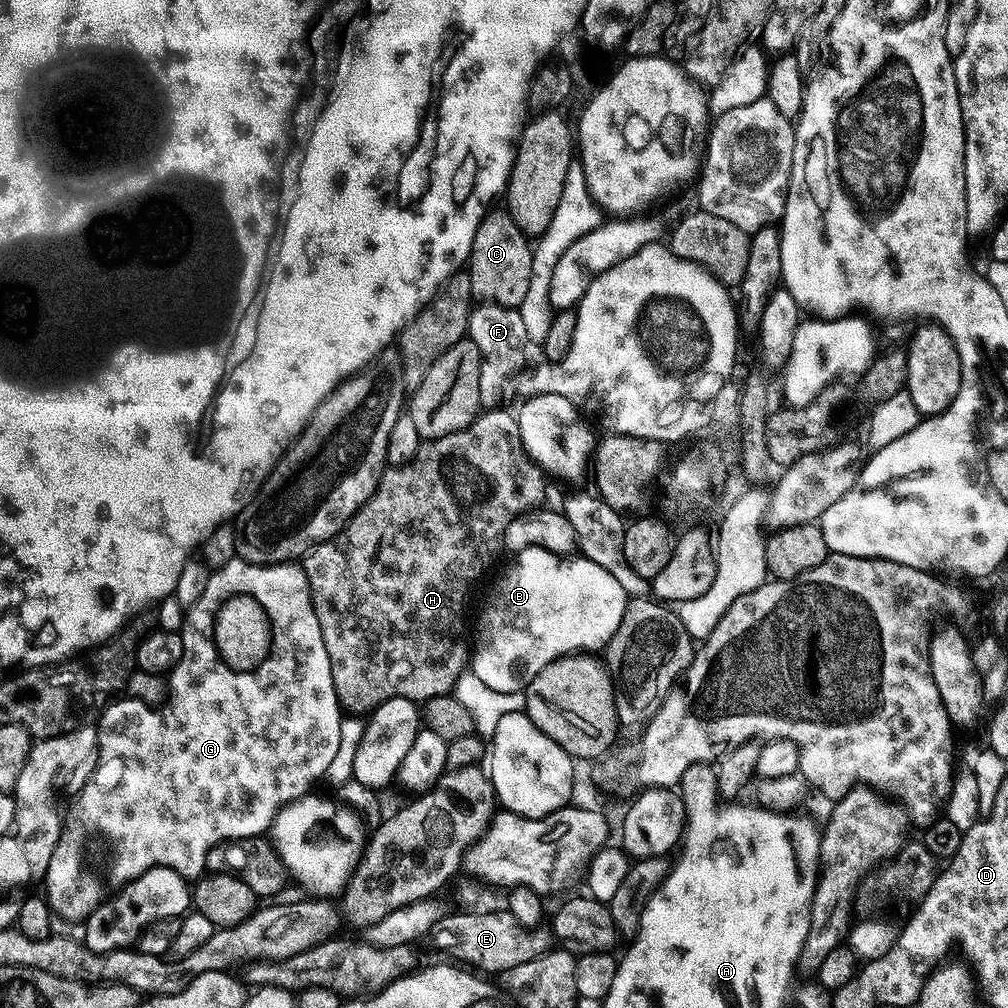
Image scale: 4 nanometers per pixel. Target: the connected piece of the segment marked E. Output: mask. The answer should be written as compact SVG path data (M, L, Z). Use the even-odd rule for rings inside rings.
M507 910L441 915L440 921L428 931L426 940L427 943L432 943L434 951L444 955L441 957L484 974L489 974L488 972L506 974L514 966L522 966L534 958L543 956L550 948L550 932L547 927L539 926L525 930Z

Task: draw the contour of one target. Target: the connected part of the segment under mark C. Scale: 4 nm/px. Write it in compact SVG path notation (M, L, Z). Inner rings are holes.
M506 210L489 211L482 218L474 234L472 253L468 256L466 271L470 278L472 295L477 301L519 308L526 290L530 290L533 245L524 237L525 229Z

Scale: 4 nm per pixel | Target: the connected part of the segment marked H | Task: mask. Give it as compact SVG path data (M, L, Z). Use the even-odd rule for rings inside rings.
M481 411L476 420L470 422L470 426L446 434L442 438L423 441L415 458L410 462L385 467L374 494L352 515L348 525L334 538L314 546L304 553L302 567L310 582L314 610L318 614L318 626L322 626L322 638L326 642L326 654L330 654L334 690L340 700L341 709L348 711L349 708L352 711L349 713L364 714L395 696L410 698L417 702L427 702L433 700L435 696L446 696L455 689L461 674L469 667L470 648L466 643L466 636L464 640L464 599L467 598L468 591L477 585L478 581L474 579L474 574L483 577L486 572L485 568L478 568L478 566L482 566L478 562L482 558L476 554L482 554L488 544L496 544L495 542L486 542L486 540L503 537L506 526L510 526L510 522L506 522L504 525L502 522L504 518L513 520L521 516L523 512L531 512L533 508L541 507L545 503L544 479L546 479L546 473L530 458L530 454L522 442L522 434L518 430L515 415L511 411L509 413L500 411ZM474 488L478 488L478 492L482 492L484 496L492 496L492 492L494 492L494 498L488 504L482 504L474 510L474 520L472 520L472 524L468 524L468 534L470 534L468 542L458 542L458 536L452 536L452 534L458 534L456 510L460 510L460 506L474 506Z

